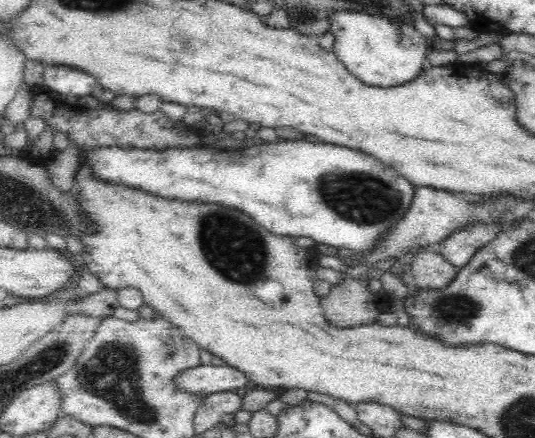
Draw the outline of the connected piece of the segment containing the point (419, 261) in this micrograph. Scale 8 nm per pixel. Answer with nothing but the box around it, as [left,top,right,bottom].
[407,251,456,289]

